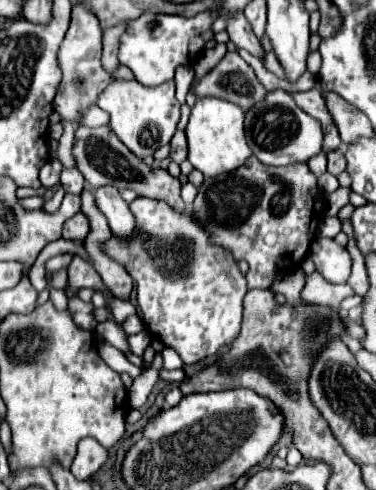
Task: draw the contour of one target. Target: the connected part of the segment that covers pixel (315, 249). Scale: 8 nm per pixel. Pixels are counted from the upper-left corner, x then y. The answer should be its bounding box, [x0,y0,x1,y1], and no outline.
[310,236,352,284]

